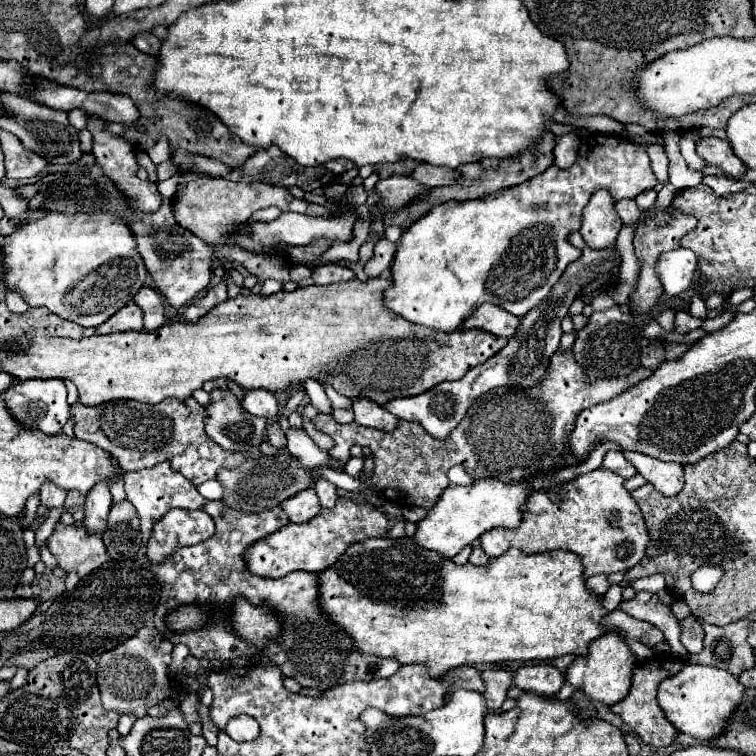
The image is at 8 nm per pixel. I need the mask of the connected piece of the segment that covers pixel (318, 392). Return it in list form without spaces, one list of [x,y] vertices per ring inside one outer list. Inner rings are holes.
[[[307,380],[303,386],[305,386],[305,392],[307,392],[311,404],[315,404],[315,408],[319,408],[319,412],[323,412],[323,414],[331,414],[333,412],[331,402],[329,402],[323,386],[317,380]]]

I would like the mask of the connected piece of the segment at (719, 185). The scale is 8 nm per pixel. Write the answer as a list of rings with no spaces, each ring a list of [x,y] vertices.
[[[705,176],[705,184],[711,186],[713,192],[717,192],[719,196],[725,196],[725,194],[743,190],[743,188],[747,188],[747,186],[750,186],[752,183],[741,180],[731,180],[731,178],[725,178],[725,176]]]

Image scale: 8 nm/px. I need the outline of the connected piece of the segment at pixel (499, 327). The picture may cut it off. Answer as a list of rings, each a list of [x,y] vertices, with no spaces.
[[[481,304],[459,328],[477,328],[491,332],[495,336],[511,338],[517,326],[519,326],[519,318],[511,316],[503,308],[497,308],[495,304]]]

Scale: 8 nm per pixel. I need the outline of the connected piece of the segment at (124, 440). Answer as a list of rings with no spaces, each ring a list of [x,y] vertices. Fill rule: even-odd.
[[[195,398],[187,400],[163,400],[161,404],[143,404],[135,400],[113,400],[101,406],[89,408],[77,402],[69,408],[71,418],[75,420],[73,432],[79,440],[87,440],[105,452],[109,452],[117,464],[129,470],[151,468],[159,462],[171,462],[175,472],[181,472],[189,482],[203,484],[215,480],[219,468],[237,468],[247,458],[259,458],[259,447],[252,447],[247,452],[227,452],[215,444],[203,428],[203,406]]]

